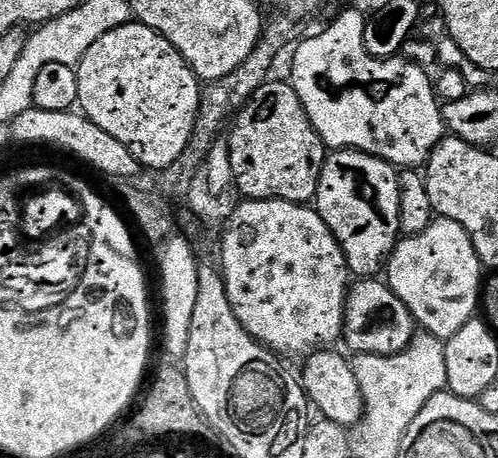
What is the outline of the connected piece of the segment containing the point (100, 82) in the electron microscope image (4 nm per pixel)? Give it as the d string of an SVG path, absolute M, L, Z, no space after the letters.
M131 21L124 24L120 29L112 29L112 33L104 33L104 37L100 37L100 41L96 41L96 45L92 45L92 49L88 49L88 53L84 53L84 57L79 61L76 70L78 73L77 106L80 108L81 114L92 120L96 125L100 125L100 129L104 129L104 133L116 137L116 141L120 141L120 145L124 145L124 149L128 149L128 153L132 153L132 157L136 157L136 161L141 163L143 168L150 170L151 167L154 173L161 173L166 168L171 167L184 153L184 149L192 137L192 129L196 125L203 88L200 86L198 76L188 65L188 61L184 61L184 57L164 36L156 33L150 27L145 27L143 23Z

